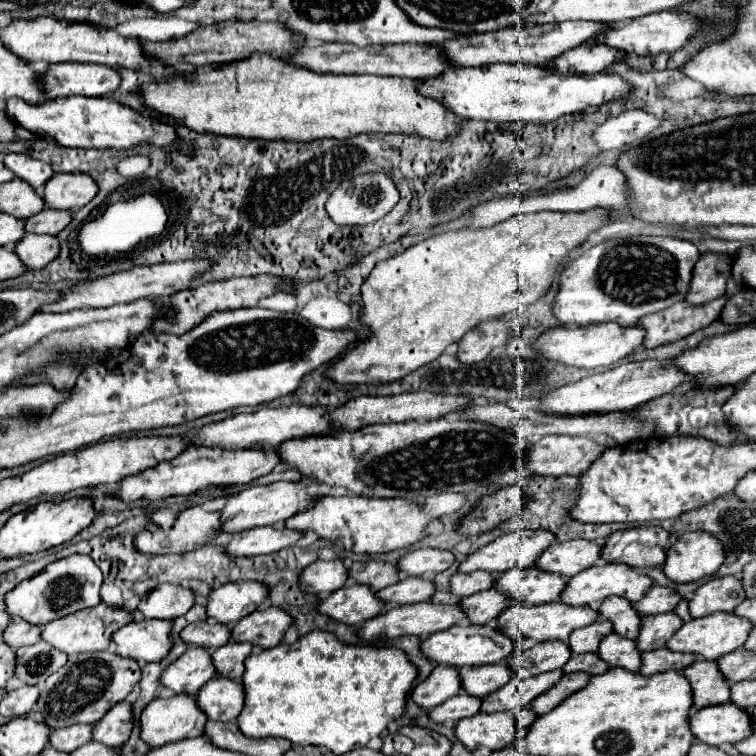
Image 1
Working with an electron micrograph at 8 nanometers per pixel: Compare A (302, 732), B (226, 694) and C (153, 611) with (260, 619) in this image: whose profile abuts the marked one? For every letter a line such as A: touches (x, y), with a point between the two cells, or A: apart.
A: touches (270, 647)
B: apart
C: apart

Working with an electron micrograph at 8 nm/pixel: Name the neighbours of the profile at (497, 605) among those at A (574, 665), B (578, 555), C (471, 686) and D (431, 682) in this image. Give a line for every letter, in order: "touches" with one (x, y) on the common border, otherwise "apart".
A: apart
B: apart
C: apart
D: apart

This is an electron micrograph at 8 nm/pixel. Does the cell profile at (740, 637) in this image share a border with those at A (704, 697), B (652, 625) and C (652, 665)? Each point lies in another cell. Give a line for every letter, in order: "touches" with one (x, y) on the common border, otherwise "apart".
A: touches (708, 659)
B: touches (673, 635)
C: touches (684, 651)

